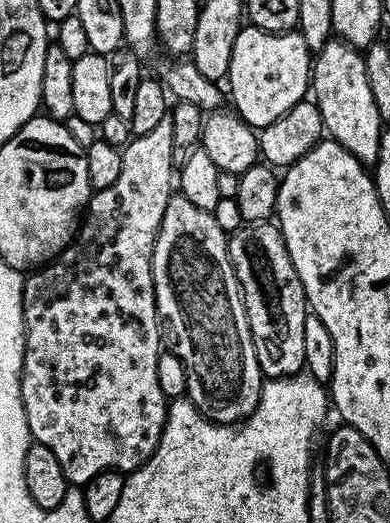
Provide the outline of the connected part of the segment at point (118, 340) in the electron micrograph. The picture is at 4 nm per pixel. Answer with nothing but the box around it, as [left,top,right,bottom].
[21,117,175,485]

